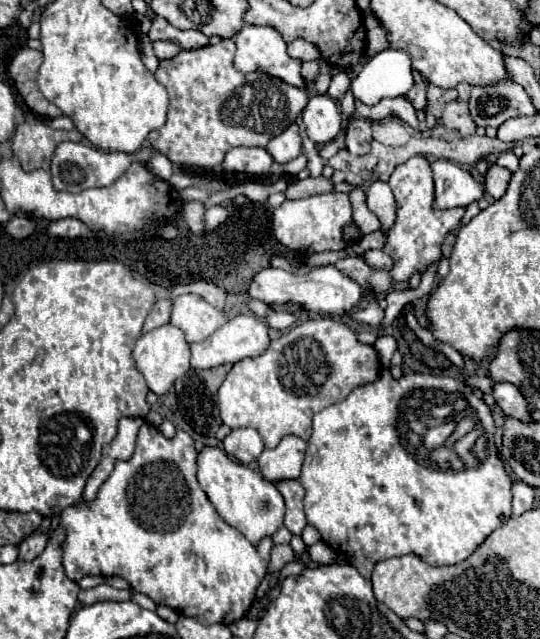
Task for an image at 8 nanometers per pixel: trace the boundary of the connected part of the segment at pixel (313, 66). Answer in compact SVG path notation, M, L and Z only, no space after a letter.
M317 59L317 61L307 61L307 63L303 63L301 65L301 73L303 73L303 79L305 81L313 81L315 79L315 75L317 75L317 71L319 71L319 63L321 63L323 59Z

